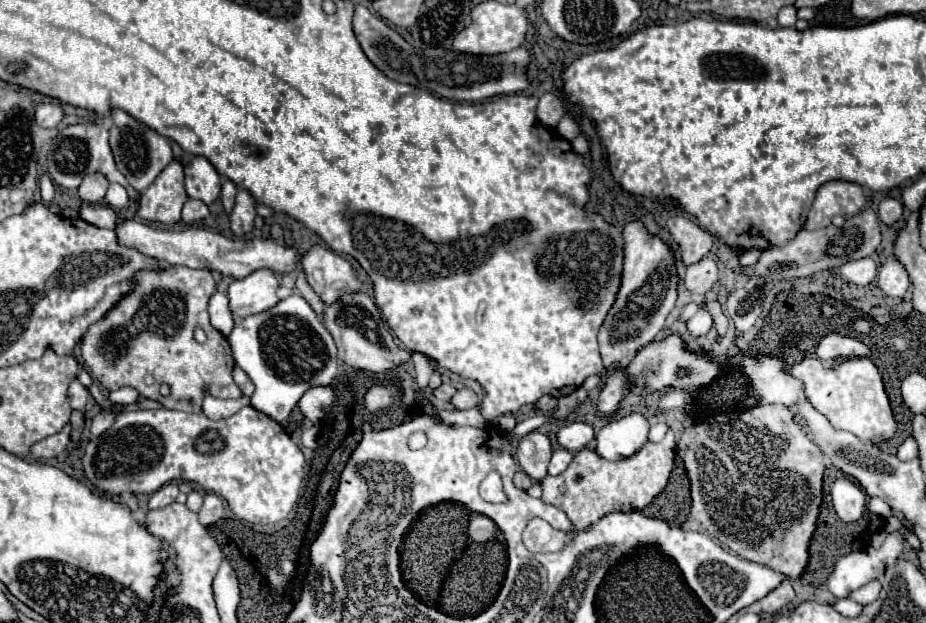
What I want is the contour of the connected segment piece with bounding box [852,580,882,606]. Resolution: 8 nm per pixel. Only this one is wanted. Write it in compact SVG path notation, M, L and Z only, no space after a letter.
M870 582L870 584L866 584L866 586L862 586L858 592L854 592L852 594L852 600L856 600L858 604L862 604L862 606L866 606L866 604L870 604L870 602L874 602L876 598L878 598L878 592L880 592L880 582Z

